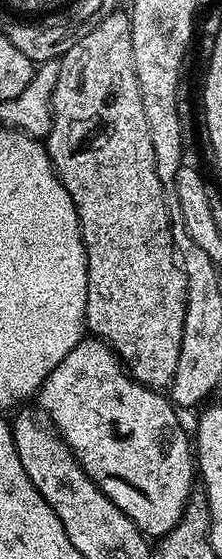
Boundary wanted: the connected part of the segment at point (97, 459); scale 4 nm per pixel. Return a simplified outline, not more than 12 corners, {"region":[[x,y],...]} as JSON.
{"region":[[83,338],[39,409],[157,540],[194,490],[172,402]]}

